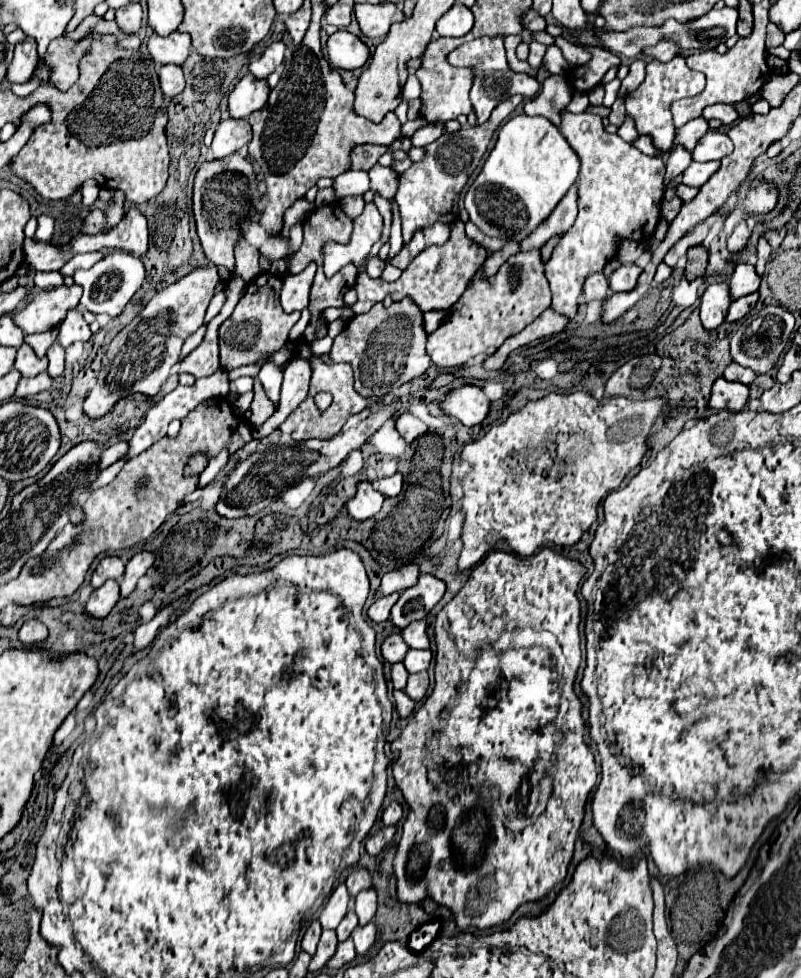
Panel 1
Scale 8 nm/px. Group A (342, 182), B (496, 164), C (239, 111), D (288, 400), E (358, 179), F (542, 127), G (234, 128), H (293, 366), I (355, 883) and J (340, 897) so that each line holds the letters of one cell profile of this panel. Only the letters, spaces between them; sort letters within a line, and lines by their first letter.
A E
B F
C
D H
G
I
J

